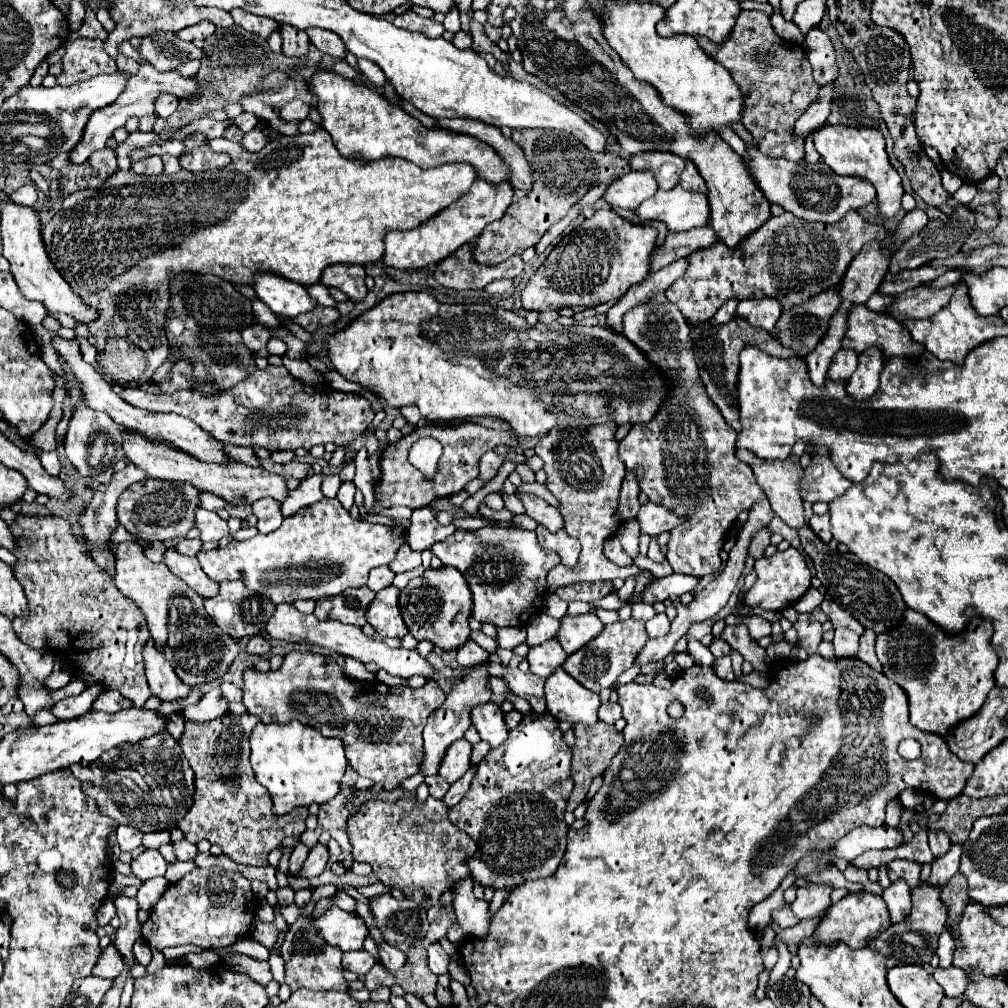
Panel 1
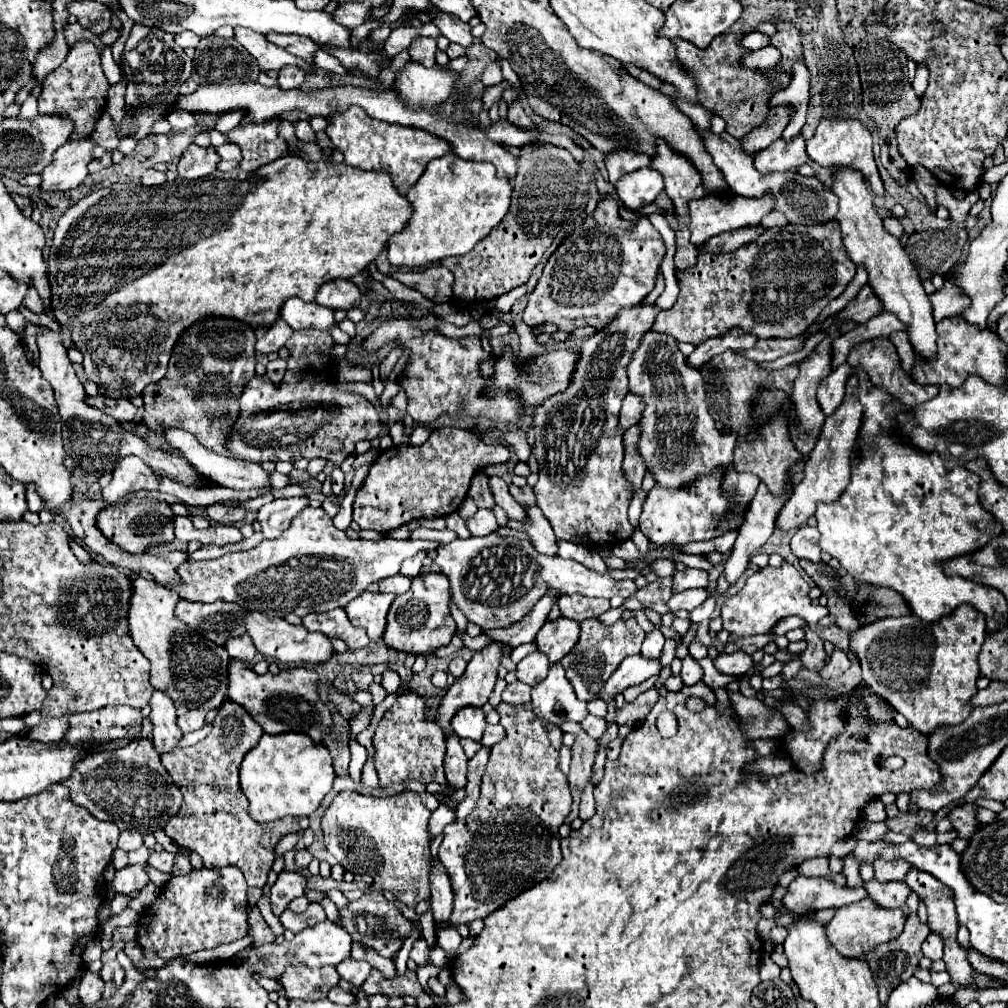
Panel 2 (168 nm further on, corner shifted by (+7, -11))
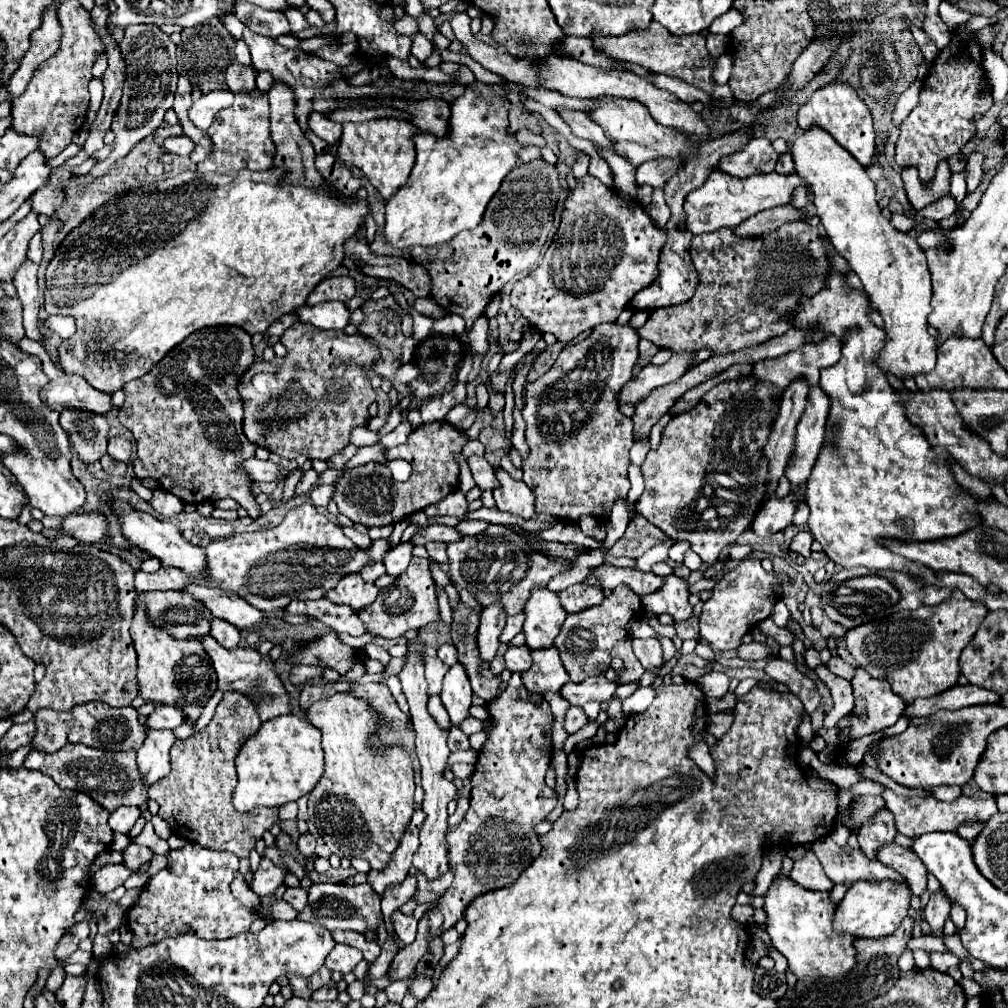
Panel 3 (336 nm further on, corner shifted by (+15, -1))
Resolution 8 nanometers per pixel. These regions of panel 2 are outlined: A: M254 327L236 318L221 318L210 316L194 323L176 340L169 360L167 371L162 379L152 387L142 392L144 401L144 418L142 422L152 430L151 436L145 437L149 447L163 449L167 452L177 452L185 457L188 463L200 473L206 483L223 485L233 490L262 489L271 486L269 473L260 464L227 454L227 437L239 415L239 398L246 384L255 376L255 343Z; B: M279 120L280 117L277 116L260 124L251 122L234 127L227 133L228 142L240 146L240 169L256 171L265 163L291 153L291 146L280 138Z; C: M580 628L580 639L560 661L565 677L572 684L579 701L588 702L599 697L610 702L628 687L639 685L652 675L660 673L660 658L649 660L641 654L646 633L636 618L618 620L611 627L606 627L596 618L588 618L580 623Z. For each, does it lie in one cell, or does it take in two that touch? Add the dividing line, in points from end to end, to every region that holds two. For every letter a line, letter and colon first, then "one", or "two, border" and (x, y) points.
A: two, border (173, 450), (161, 435), (165, 427), (171, 426), (188, 430), (210, 450), (227, 455)
B: one
C: two, border (640, 654), (630, 654), (625, 657), (603, 683), (597, 696)

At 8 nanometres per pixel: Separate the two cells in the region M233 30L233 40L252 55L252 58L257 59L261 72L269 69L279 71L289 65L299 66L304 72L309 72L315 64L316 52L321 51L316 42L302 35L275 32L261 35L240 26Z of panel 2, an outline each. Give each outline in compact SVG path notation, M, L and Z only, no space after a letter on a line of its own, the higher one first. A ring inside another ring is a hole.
M236 27L234 30L235 42L239 43L252 58L257 59L257 64L261 72L275 69L279 71L285 66L299 66L304 72L311 70L311 65L305 63L303 59L296 58L294 55L288 54L288 51L278 47L275 43L268 42L265 35L255 33L245 27Z
M270 32L265 36L268 42L275 43L276 46L288 51L288 54L303 59L305 63L309 63L311 66L315 64L316 52L321 51L321 47L317 46L316 42L302 35Z

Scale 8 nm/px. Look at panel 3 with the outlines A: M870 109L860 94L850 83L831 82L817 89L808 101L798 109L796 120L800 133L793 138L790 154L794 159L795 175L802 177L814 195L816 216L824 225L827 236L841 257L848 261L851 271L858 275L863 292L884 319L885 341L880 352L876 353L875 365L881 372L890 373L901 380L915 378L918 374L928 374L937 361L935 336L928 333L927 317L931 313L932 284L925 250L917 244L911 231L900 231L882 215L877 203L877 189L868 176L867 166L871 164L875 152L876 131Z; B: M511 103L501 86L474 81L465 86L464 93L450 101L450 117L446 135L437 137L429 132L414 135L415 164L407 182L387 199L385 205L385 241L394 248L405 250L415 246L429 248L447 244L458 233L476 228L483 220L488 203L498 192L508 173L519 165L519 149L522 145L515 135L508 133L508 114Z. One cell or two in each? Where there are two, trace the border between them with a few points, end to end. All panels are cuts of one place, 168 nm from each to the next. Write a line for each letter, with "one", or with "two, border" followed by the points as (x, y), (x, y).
A: two, border (800, 131), (813, 126), (823, 128), (866, 168)
B: one

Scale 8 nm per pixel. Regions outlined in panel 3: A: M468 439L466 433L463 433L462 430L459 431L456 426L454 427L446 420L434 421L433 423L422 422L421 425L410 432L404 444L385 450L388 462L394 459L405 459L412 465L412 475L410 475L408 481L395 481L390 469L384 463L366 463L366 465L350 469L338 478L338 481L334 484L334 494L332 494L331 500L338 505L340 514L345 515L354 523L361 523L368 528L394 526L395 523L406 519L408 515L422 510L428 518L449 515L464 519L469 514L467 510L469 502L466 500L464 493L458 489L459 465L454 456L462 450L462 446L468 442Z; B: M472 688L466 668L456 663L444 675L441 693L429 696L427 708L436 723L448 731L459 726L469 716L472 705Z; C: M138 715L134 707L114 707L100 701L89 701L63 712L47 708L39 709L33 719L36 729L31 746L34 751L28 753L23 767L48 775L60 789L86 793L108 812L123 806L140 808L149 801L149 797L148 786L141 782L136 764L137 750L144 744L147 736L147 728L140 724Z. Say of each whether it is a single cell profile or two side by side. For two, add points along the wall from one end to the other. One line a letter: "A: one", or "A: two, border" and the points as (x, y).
A: two, border (458, 489), (440, 499), (422, 509)
B: two, border (439, 694), (445, 710), (451, 725)
C: two, border (34, 750), (54, 752), (71, 743), (110, 751), (130, 748), (136, 750)

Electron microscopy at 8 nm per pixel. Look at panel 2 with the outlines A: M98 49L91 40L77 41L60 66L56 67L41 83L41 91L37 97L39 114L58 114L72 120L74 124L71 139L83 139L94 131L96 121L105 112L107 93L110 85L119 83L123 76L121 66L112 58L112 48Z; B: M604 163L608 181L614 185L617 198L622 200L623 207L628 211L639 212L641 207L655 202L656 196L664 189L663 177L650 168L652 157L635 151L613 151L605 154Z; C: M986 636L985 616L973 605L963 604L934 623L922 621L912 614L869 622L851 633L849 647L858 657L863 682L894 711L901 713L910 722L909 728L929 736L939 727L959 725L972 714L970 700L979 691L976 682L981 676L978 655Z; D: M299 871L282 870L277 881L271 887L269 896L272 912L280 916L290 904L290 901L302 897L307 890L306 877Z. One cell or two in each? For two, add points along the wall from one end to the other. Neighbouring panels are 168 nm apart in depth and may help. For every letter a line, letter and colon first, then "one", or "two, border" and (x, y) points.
A: two, border (99, 54), (101, 71), (110, 84)
B: two, border (649, 168), (645, 166), (631, 170), (615, 186)
C: one
D: one

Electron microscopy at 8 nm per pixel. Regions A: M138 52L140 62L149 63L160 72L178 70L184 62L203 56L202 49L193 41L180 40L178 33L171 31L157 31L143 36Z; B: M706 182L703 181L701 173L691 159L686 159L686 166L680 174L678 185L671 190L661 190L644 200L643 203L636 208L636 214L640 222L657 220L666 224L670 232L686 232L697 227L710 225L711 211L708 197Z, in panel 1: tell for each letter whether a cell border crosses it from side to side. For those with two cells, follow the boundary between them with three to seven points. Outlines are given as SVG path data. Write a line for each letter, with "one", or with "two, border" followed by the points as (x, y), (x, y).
A: one
B: two, border (678, 185), (685, 189), (705, 193)

